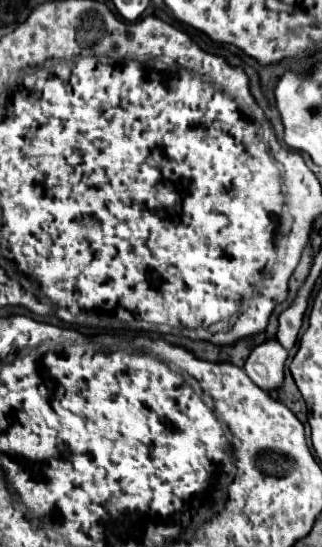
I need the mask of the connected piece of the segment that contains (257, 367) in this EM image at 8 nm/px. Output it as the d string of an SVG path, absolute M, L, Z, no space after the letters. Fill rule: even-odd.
M273 338L255 346L249 354L243 370L263 390L273 390L283 382L283 368L287 350Z

